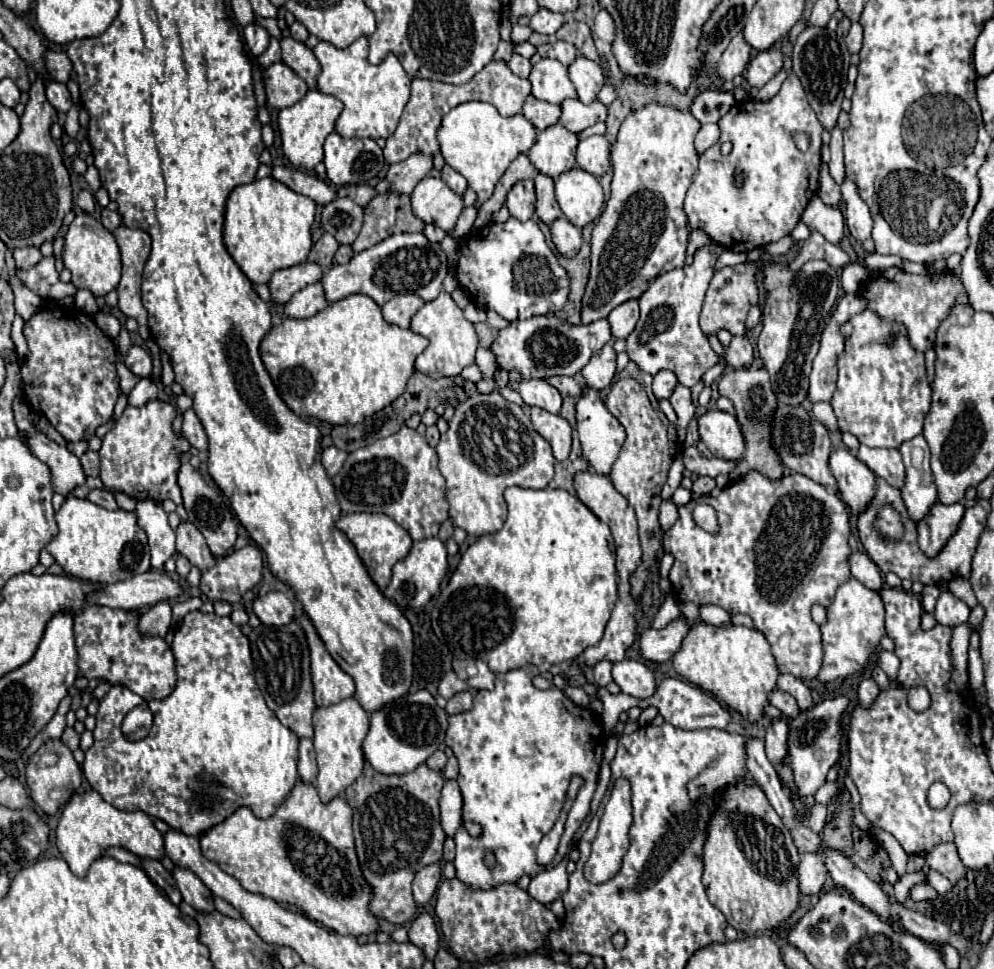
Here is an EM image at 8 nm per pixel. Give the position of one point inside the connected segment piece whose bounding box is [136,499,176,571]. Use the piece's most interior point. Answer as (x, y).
(162, 539)

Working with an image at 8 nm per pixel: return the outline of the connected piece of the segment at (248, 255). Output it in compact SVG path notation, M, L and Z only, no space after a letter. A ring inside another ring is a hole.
M274 177L258 179L236 187L226 201L224 243L232 259L252 283L268 283L278 269L300 265L312 249L312 223L316 203L300 193L294 193Z

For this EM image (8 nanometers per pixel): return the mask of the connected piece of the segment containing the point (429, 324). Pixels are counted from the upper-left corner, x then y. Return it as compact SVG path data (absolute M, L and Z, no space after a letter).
M440 293L434 301L426 303L414 317L410 329L430 341L428 349L416 359L416 369L432 379L460 375L464 367L474 363L474 353L478 347L478 335L474 325L464 317L462 309L452 301L450 293Z

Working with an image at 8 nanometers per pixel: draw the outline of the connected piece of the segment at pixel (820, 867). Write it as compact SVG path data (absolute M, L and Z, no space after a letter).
M806 853L800 859L798 867L798 879L800 879L800 891L806 895L820 893L824 881L826 881L826 861L822 861L822 853Z

